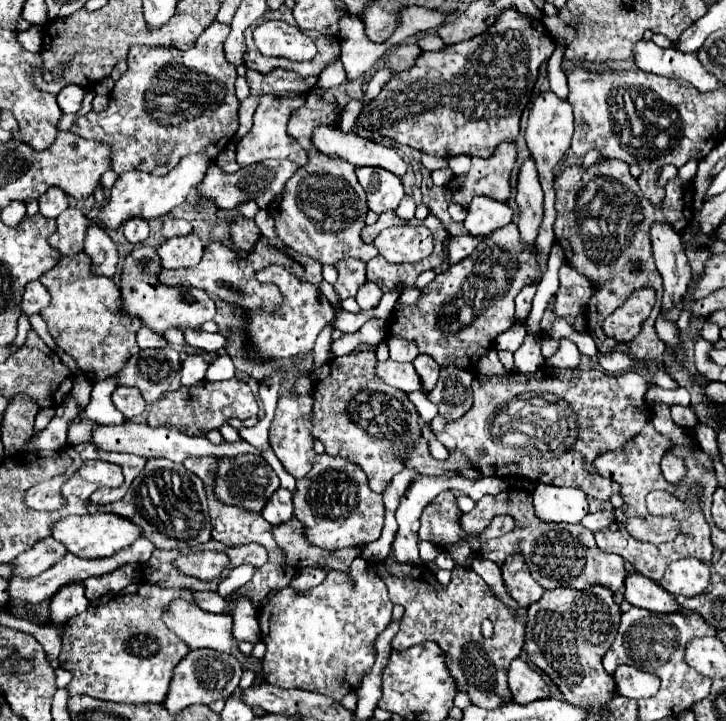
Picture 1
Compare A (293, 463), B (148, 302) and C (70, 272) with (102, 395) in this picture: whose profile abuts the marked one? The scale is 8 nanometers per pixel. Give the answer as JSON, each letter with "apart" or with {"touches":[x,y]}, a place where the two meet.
{"A":"apart","B":"apart","C":{"touches":[103,379]}}

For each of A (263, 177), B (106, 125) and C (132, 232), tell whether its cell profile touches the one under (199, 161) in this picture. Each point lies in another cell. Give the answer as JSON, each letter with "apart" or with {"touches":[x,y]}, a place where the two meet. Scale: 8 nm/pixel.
{"A":{"touches":[206,175]},"B":{"touches":[172,167]},"C":{"touches":[135,216]}}

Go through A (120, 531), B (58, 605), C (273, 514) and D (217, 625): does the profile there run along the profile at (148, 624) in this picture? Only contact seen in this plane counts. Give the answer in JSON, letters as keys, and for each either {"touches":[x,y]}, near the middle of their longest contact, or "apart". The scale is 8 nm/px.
{"A":"apart","B":{"touches":[76,613]},"C":"apart","D":{"touches":[169,628]}}

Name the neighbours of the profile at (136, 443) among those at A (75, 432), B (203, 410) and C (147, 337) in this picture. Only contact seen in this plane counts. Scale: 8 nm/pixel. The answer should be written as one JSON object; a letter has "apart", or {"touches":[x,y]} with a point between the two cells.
{"A":{"touches":[91,432]},"B":{"touches":[176,430]},"C":"apart"}

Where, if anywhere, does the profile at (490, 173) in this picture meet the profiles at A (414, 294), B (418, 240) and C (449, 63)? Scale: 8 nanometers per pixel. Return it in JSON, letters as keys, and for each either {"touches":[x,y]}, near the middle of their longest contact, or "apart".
{"A":"apart","B":"apart","C":{"touches":[493,150]}}

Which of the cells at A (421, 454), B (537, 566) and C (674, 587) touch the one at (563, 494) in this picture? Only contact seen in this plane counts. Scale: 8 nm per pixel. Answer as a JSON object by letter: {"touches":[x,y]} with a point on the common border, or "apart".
{"A":{"touches":[564,486]},"B":{"touches":[535,511]},"C":"apart"}

